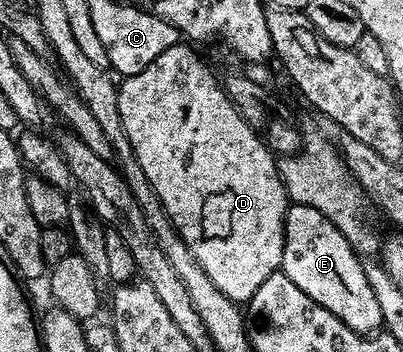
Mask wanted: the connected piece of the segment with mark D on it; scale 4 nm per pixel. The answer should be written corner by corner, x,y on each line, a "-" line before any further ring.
178,43
167,47
167,51
163,51
163,55
159,55
159,59
155,59
155,63
147,63
147,67
143,67
143,71
139,71
139,75
131,75
120,82
117,90
119,119
123,123
123,131
133,148
133,154
137,156
139,167
143,167
143,175
147,175
155,195
161,201
164,213
168,217
168,224
173,229
177,228
182,243
189,248
188,256
197,261
199,267
203,267
203,271
207,273
207,279
211,279
211,283
215,283
215,287
219,287
219,291
223,291
223,295
227,295
227,299
238,303
248,303
255,295
255,291
259,291
263,279
267,279
272,273
281,269
283,243
285,242
285,213
289,209
291,198
285,194
285,184
281,182
279,161
273,150
263,140
262,134
245,121
237,106
233,104
233,100
229,98
229,94
225,92
219,77
217,81
216,75
209,70
208,63
201,61
200,55
192,49
194,46
189,45

